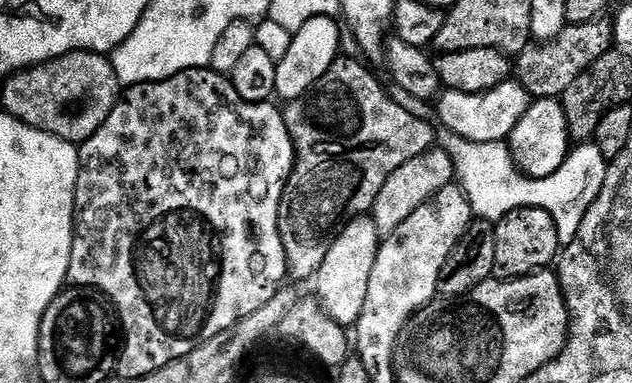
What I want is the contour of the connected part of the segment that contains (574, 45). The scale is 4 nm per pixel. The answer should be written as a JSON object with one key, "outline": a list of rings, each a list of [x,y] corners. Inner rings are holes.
{"outline":[[[604,22],[567,24],[557,38],[530,43],[515,60],[517,82],[529,88],[529,94],[535,98],[557,98],[564,94],[586,68],[611,50],[614,29]]]}

